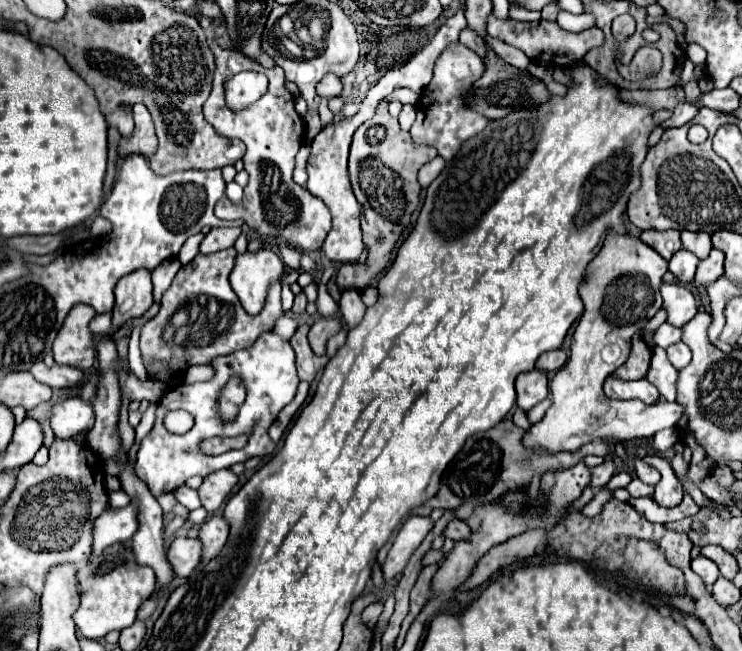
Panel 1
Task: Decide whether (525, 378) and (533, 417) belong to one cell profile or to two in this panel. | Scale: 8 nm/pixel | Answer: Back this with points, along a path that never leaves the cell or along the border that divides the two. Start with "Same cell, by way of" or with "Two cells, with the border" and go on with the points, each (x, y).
Two cells, with the border (527, 412), (550, 396)

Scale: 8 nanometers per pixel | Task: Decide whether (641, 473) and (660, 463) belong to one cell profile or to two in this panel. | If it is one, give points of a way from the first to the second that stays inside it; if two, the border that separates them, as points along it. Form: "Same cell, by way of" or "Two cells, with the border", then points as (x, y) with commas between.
Two cells, with the border (643, 459), (646, 462), (646, 465), (649, 465), (650, 467), (653, 467), (654, 469), (657, 469), (660, 472), (660, 482), (655, 486)

